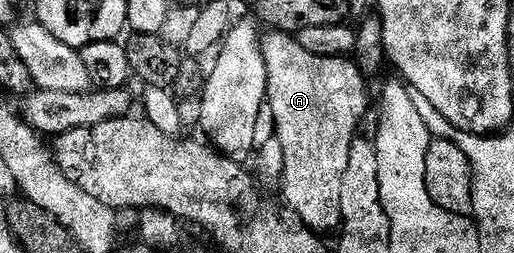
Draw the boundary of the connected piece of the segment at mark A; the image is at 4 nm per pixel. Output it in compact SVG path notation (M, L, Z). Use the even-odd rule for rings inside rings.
M268 32L262 38L268 77L266 105L273 110L276 121L275 137L282 144L284 161L284 198L289 210L304 221L313 232L335 231L342 216L342 176L346 176L346 163L350 160L352 142L358 137L356 130L368 110L368 82L363 70L347 57L327 58L306 52L295 37L279 32Z

